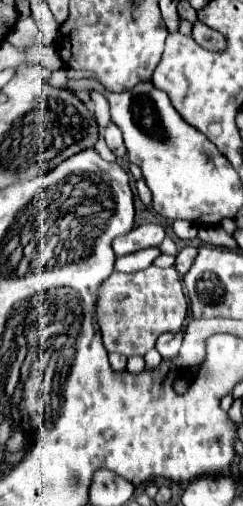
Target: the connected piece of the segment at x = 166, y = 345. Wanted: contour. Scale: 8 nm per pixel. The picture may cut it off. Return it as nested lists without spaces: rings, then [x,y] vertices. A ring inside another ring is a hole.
[[[164,333],[164,335],[160,335],[160,339],[156,343],[156,349],[164,359],[174,359],[180,351],[182,339],[184,339],[182,333]]]

